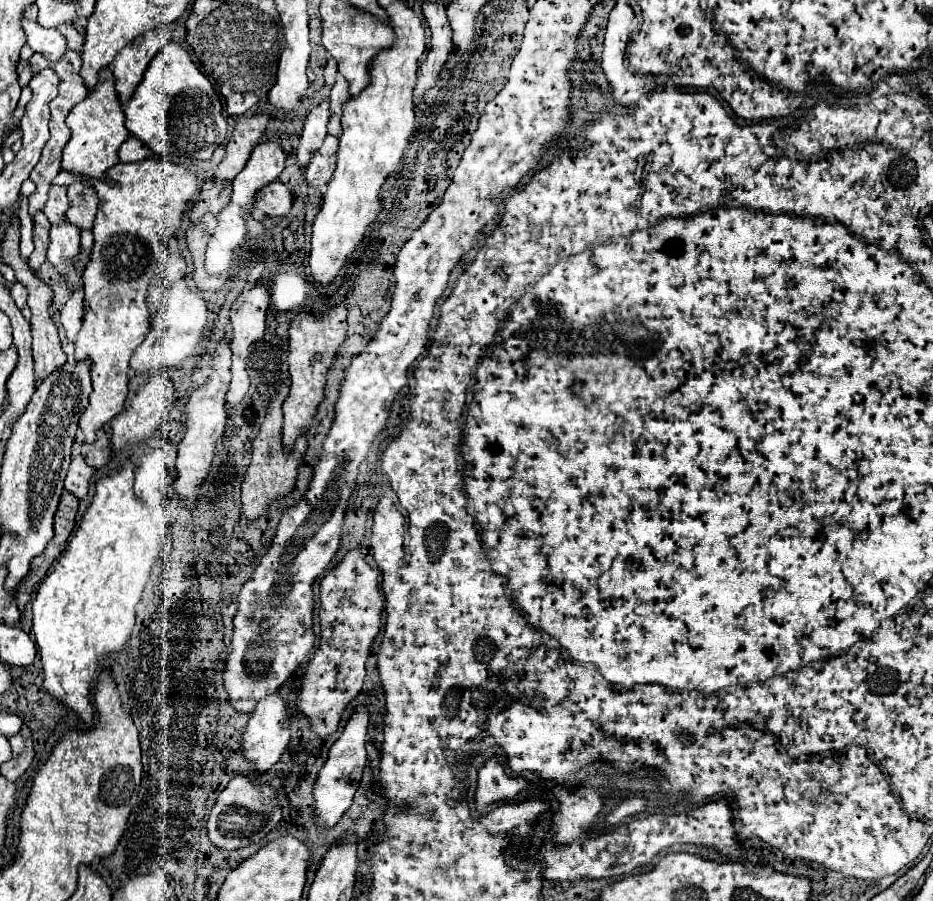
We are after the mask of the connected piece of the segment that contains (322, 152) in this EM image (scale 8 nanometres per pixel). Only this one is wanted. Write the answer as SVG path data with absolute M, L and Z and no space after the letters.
M328 135L322 147L314 153L312 161L308 163L306 181L310 187L324 191L328 181L332 181L332 173L336 169L336 149L338 149L338 139Z

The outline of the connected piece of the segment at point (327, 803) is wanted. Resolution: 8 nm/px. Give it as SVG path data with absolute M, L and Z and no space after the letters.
M356 705L356 709L354 709L352 717L348 719L342 735L330 747L328 761L324 763L322 771L318 773L318 781L316 781L316 787L314 787L316 825L322 825L322 827L336 825L336 821L340 821L344 811L352 805L352 797L354 797L354 793L358 789L358 781L360 781L364 765L366 765L366 749L364 749L364 745L366 745L368 723L370 723L368 709L364 705Z

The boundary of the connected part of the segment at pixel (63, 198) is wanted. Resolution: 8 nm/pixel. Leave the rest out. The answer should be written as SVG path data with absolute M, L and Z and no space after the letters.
M52 187L48 193L48 203L44 207L44 215L52 225L60 225L60 221L66 221L66 211L68 211L66 187Z

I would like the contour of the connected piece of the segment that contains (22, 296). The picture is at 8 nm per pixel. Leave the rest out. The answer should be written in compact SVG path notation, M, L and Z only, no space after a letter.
M18 281L12 283L12 287L10 287L10 295L12 295L12 299L16 301L18 307L24 307L24 305L26 305L26 297L28 297L28 293L26 293L24 285L20 285Z

